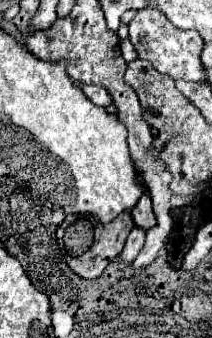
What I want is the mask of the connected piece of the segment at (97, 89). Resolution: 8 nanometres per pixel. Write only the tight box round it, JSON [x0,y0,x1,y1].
[79,84,111,106]

